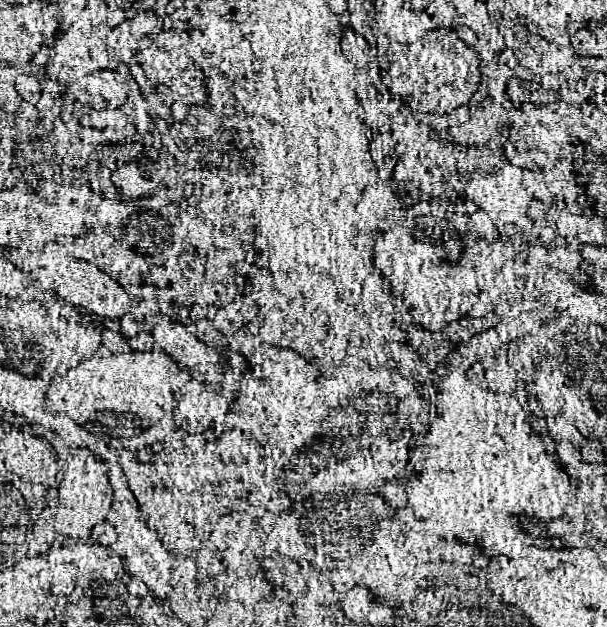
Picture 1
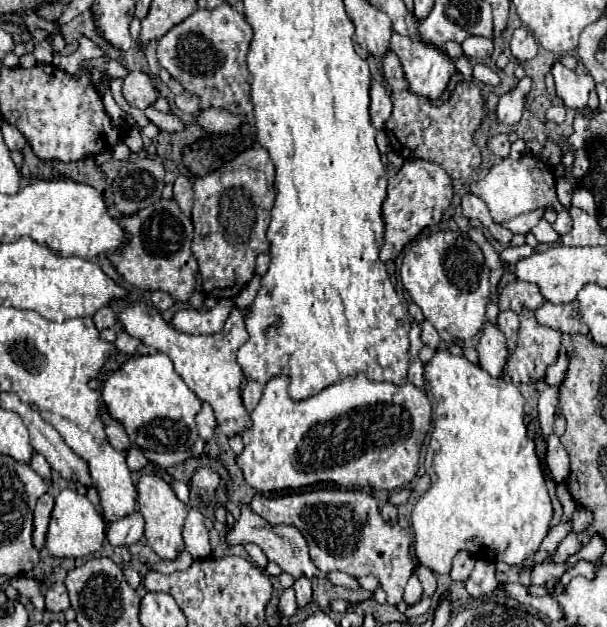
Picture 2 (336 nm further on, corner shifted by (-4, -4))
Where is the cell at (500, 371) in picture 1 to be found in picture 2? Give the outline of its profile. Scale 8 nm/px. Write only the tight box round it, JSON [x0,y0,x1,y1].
[498,312,518,356]

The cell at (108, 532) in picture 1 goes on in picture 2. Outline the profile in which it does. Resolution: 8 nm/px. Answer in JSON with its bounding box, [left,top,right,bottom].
[106,512,144,546]

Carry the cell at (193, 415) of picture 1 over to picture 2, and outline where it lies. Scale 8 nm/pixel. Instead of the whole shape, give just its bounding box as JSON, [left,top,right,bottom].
[196,402,216,440]

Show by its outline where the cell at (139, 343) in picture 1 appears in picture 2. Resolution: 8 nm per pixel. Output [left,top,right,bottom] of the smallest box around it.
[114,330,140,356]

